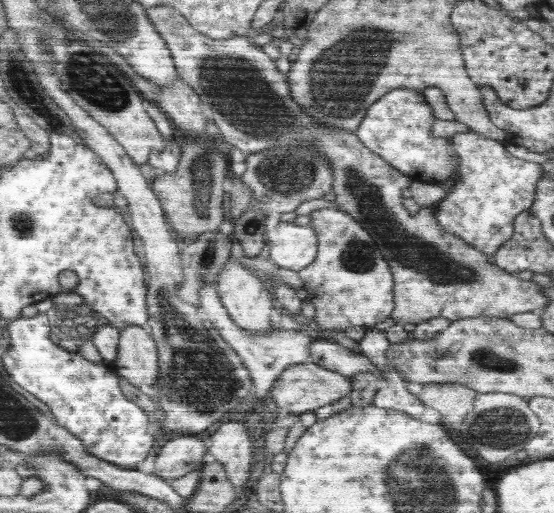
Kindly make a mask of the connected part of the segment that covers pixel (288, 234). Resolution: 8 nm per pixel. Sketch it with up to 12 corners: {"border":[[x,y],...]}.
{"border":[[279,222],[266,230],[268,258],[299,271],[314,262],[311,225]]}

